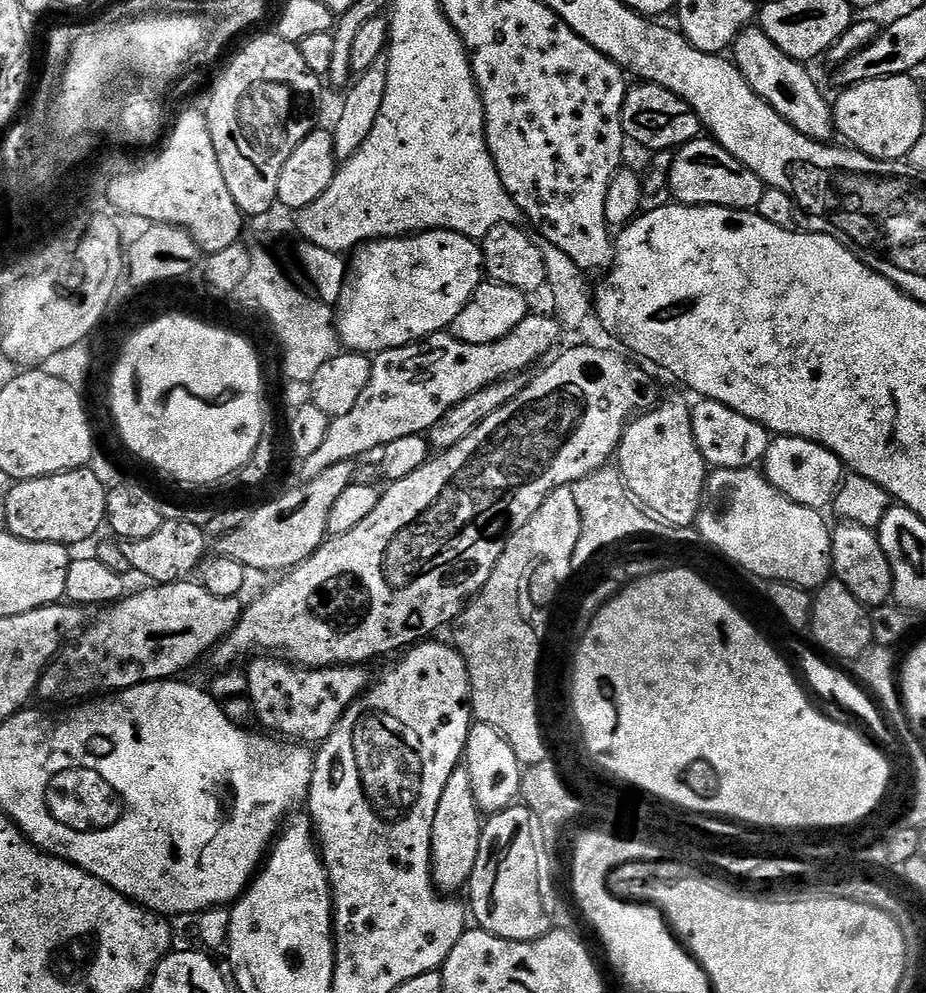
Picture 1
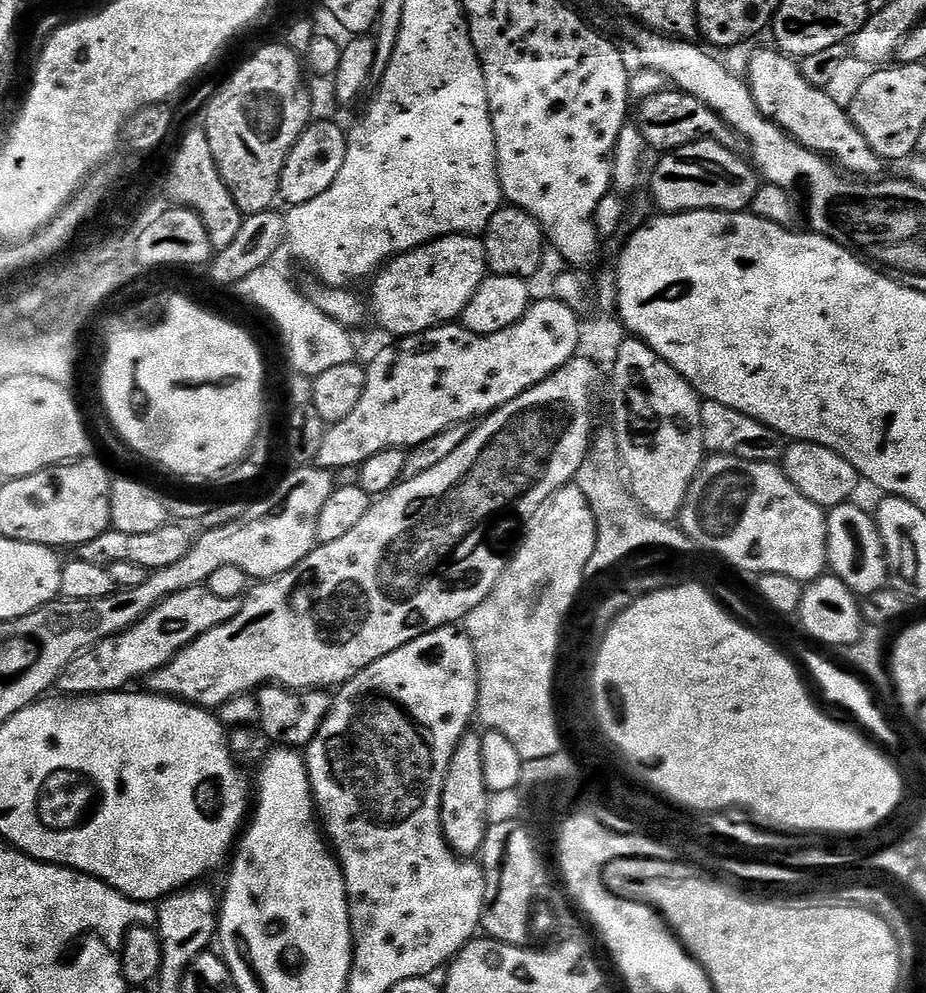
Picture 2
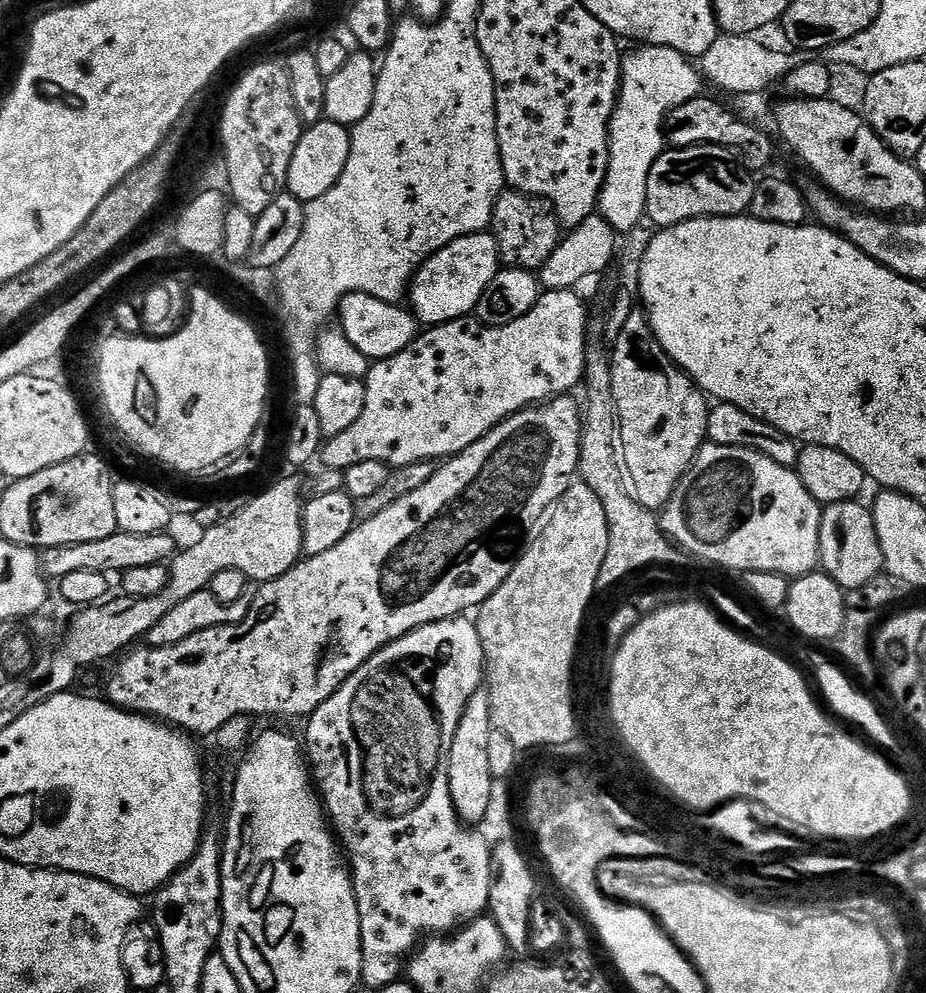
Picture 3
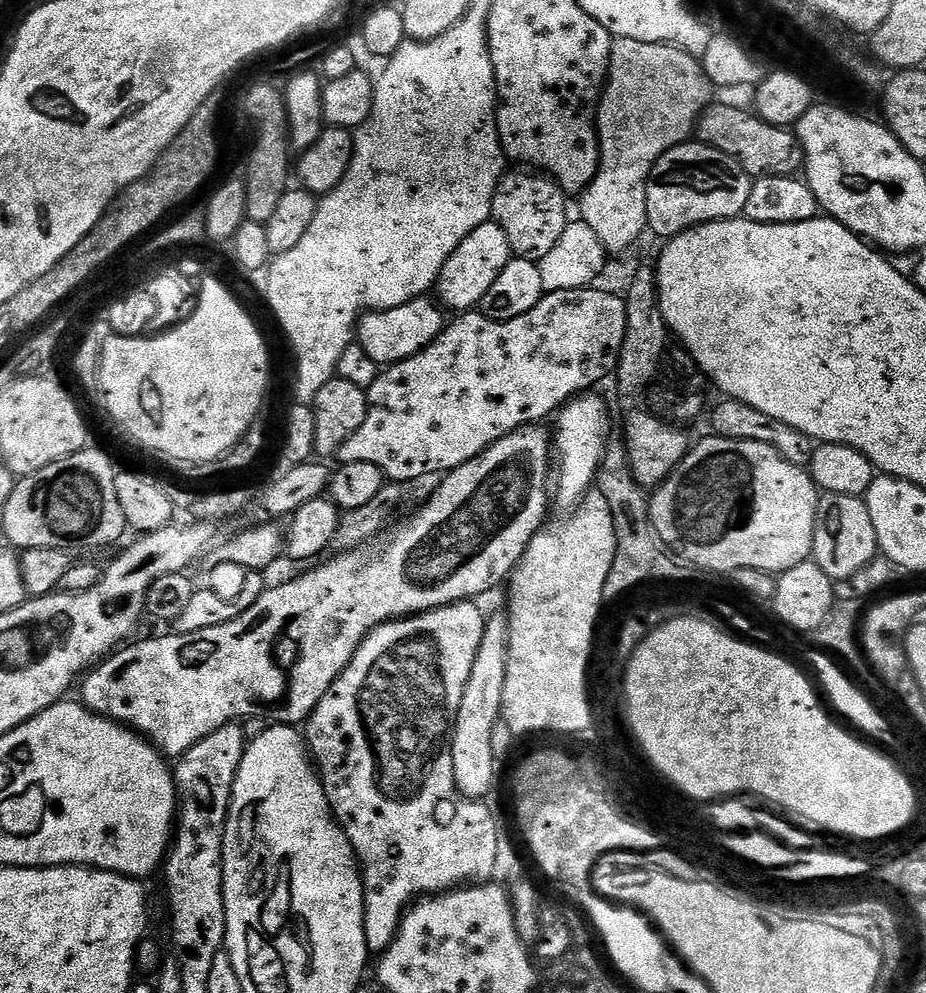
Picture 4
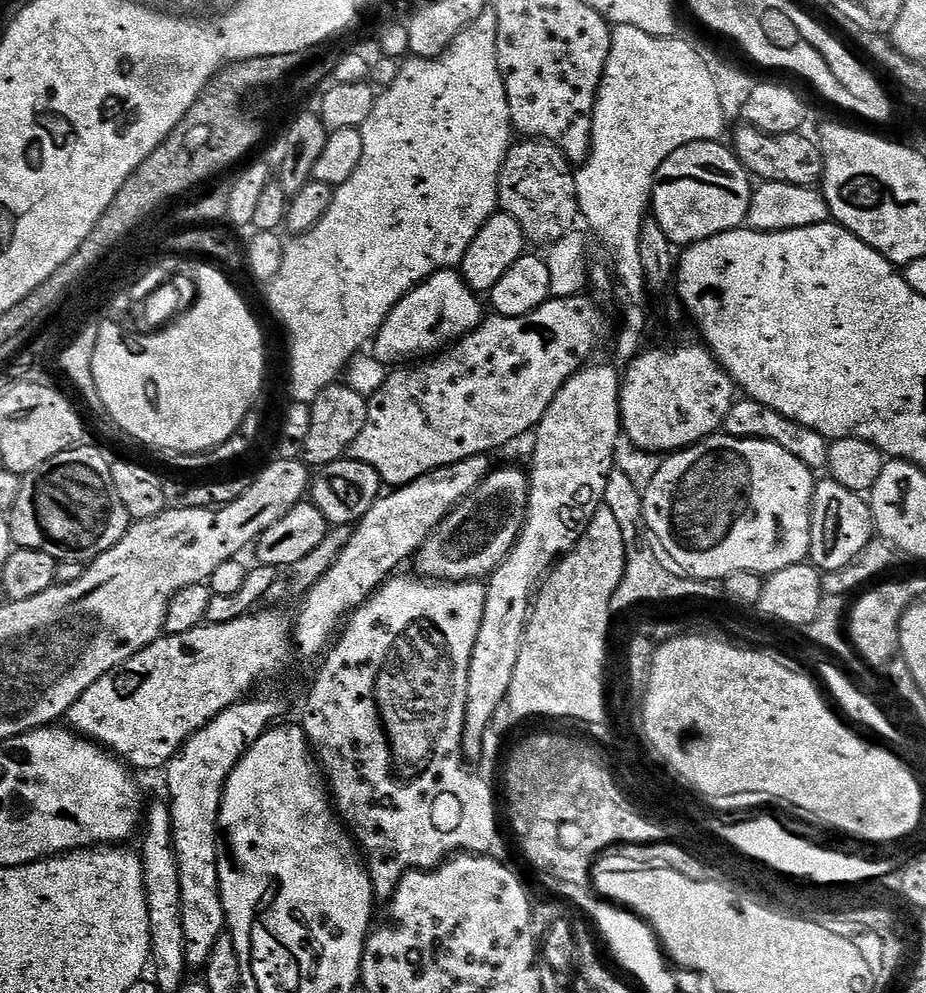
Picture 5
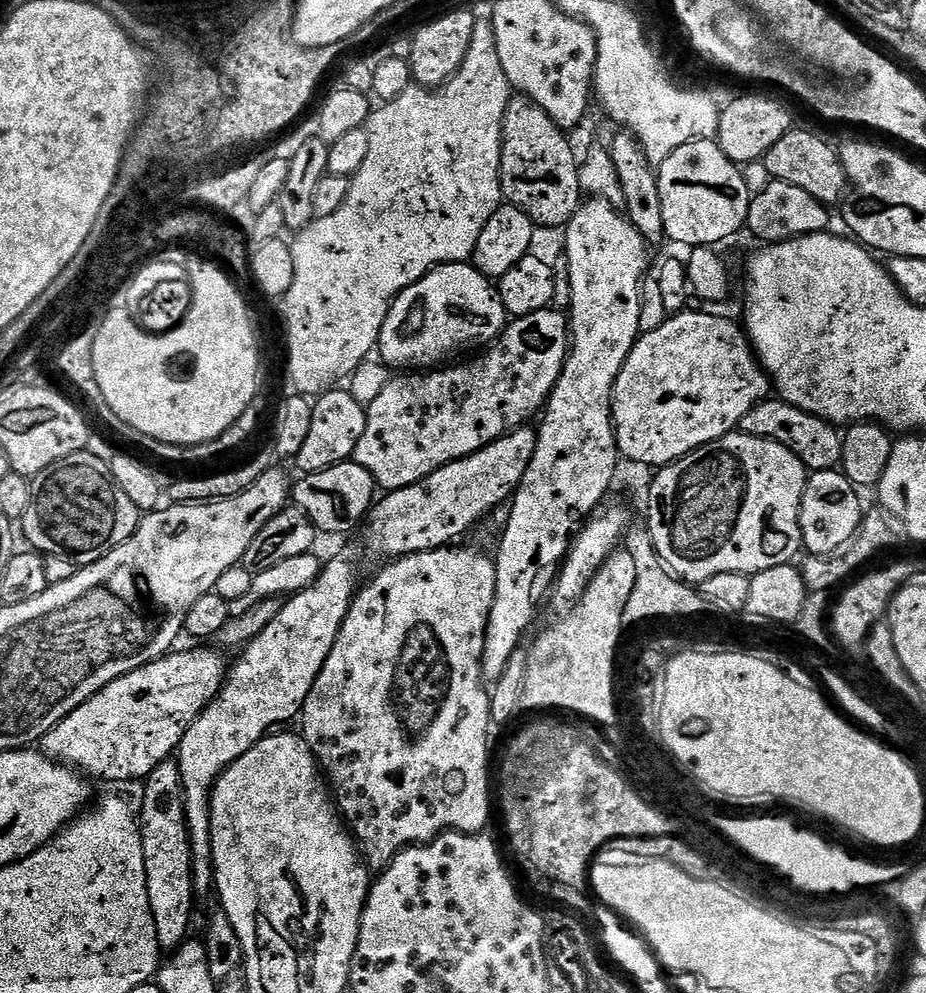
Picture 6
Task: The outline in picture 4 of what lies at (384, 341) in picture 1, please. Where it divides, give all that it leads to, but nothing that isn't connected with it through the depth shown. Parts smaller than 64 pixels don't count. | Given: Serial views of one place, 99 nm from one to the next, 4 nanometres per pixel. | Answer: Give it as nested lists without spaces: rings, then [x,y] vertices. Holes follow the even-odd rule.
[[[495,222],[478,226],[478,230],[474,230],[474,234],[470,234],[470,238],[466,238],[462,246],[458,246],[454,254],[450,254],[450,258],[446,258],[446,266],[442,266],[434,285],[439,303],[445,309],[453,308],[453,313],[456,314],[475,309],[482,298],[486,298],[486,290],[494,286],[498,274],[502,274],[502,270],[506,270],[513,259],[510,238],[506,238],[506,230],[502,230],[502,226]]]

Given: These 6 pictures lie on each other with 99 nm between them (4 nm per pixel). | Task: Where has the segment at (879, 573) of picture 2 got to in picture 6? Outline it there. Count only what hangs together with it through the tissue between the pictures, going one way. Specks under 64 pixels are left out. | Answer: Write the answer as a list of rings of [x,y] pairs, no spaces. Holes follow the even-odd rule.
[[[843,471],[812,472],[805,479],[800,503],[802,548],[809,556],[834,556],[847,548],[860,529],[866,508],[860,505],[861,493],[845,478]]]

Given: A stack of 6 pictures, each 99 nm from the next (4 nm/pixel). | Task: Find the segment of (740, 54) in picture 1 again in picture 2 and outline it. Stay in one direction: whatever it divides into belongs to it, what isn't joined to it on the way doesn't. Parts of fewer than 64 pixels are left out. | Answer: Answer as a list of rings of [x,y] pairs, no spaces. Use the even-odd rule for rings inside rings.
[[[772,46],[758,49],[748,60],[746,83],[748,89],[754,94],[754,102],[762,115],[768,120],[773,120],[789,136],[793,136],[802,147],[810,149],[811,152],[819,152],[821,156],[839,165],[845,173],[857,178],[876,178],[883,173],[880,171],[886,168],[885,161],[881,160],[880,155],[872,149],[870,142],[866,142],[866,138],[860,133],[858,126],[854,126],[845,105],[839,104],[831,96],[831,91],[810,86],[810,82],[806,82],[806,78],[802,78],[800,65],[793,57],[785,56],[783,52]]]

